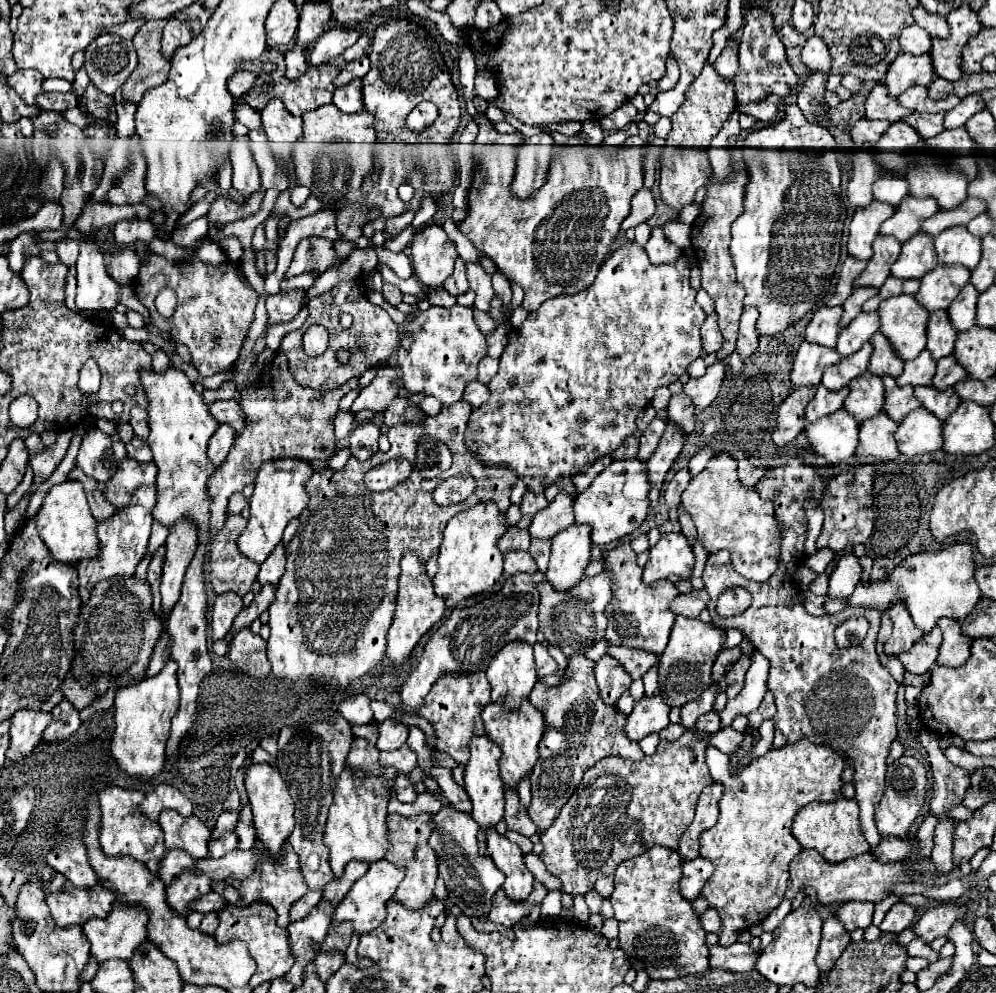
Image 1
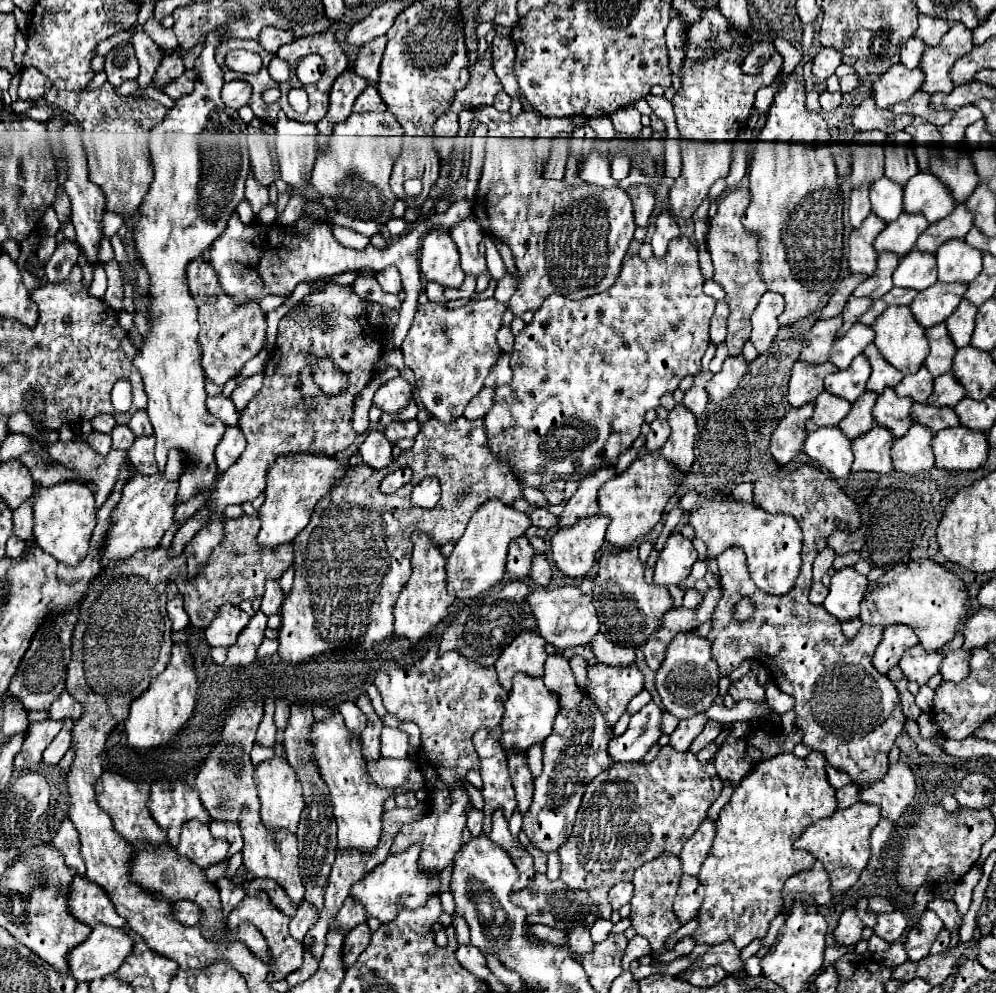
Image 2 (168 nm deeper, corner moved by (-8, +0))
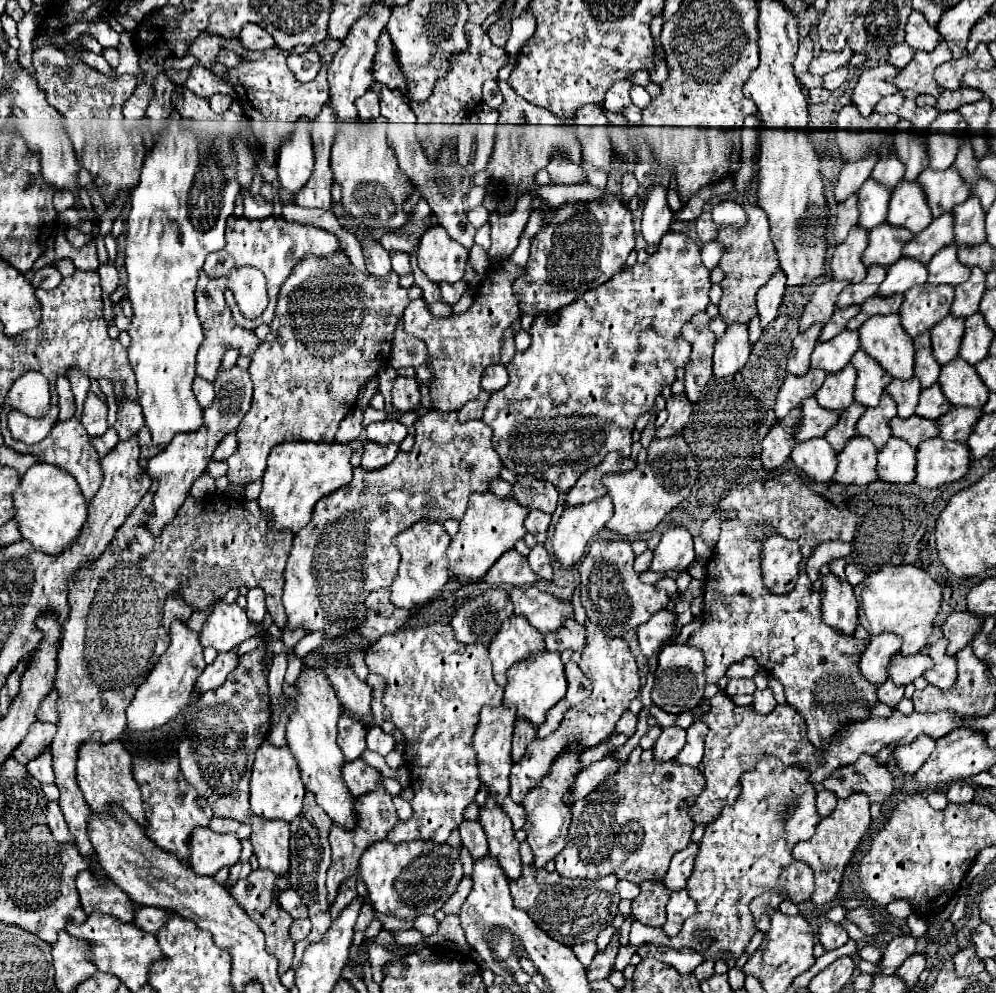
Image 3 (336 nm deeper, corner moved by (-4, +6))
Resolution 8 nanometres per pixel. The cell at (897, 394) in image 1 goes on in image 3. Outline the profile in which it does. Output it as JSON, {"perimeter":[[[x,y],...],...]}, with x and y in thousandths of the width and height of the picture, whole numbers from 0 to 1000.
{"perimeter":[[[890,395],[884,401],[884,407],[880,411],[871,411],[867,419],[861,423],[859,433],[863,439],[871,439],[882,453],[894,443],[894,423],[900,419],[900,405]]]}

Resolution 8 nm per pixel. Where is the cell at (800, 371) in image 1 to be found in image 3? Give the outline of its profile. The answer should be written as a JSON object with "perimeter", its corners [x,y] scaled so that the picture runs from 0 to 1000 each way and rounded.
{"perimeter":[[[813,371],[807,379],[797,379],[797,377],[791,377],[787,381],[787,387],[779,399],[779,419],[781,423],[785,423],[795,411],[803,409],[803,405],[811,399],[815,399],[821,391],[823,391],[823,385],[827,385],[827,379],[829,375],[823,373],[823,371]]]}

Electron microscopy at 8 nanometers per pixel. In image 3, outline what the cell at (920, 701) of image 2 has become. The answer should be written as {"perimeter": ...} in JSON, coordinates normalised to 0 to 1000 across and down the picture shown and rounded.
{"perimeter":[[[924,739],[914,749],[902,751],[898,757],[898,763],[908,779],[918,779],[932,765],[932,761],[938,757],[938,753],[940,753],[940,745],[930,739]]]}

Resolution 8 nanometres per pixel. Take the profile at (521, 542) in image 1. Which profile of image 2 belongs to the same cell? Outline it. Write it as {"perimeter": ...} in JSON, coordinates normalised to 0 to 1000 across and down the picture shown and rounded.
{"perimeter":[[[528,540],[518,542],[512,548],[510,574],[508,574],[508,578],[512,580],[512,584],[528,584],[532,580],[534,560],[536,560],[536,554],[534,554],[534,550],[532,550],[532,546],[530,546]]]}

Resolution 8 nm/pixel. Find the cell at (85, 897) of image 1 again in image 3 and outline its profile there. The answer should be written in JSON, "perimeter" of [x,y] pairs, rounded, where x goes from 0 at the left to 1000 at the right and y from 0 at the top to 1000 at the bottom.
{"perimeter":[[[82,876],[76,882],[76,894],[80,900],[80,910],[88,922],[102,918],[122,928],[135,926],[135,910],[116,890],[108,888],[106,892],[100,892],[90,876]]]}

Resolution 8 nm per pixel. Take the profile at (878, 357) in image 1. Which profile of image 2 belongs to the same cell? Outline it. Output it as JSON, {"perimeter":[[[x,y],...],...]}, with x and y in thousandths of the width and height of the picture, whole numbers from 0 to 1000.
{"perimeter":[[[873,346],[865,356],[871,361],[873,371],[876,371],[876,377],[873,377],[871,387],[869,387],[869,393],[871,393],[871,395],[886,397],[888,391],[900,389],[900,387],[908,381],[908,377],[904,377],[904,373],[900,373],[898,369],[894,369],[894,367],[886,361],[886,356],[880,352],[878,346]]]}

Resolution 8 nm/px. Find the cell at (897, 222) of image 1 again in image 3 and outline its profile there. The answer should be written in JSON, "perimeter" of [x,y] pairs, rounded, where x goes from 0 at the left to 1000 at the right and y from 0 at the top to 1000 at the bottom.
{"perimeter":[[[888,224],[880,230],[873,232],[871,240],[871,250],[865,256],[867,268],[884,266],[884,268],[894,268],[906,258],[906,250],[918,236],[912,234],[912,230],[898,230],[896,226]]]}

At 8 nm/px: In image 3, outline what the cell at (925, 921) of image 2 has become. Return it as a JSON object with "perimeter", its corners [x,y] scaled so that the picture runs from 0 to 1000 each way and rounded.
{"perimeter":[[[916,941],[900,943],[888,957],[888,965],[884,969],[886,981],[898,981],[910,965],[914,965],[920,959],[920,945]]]}

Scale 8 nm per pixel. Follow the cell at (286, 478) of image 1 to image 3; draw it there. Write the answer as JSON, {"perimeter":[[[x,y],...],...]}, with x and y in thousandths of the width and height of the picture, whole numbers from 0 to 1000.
{"perimeter":[[[285,445],[273,451],[271,459],[269,459],[269,471],[265,475],[265,489],[263,489],[263,497],[259,502],[261,514],[265,516],[265,520],[269,522],[269,530],[271,534],[293,534],[299,536],[301,532],[305,532],[315,516],[317,506],[323,499],[329,499],[333,493],[343,491],[345,487],[349,487],[353,483],[353,467],[351,467],[351,459],[353,453],[347,447],[335,445],[335,447],[317,447],[317,445]]]}

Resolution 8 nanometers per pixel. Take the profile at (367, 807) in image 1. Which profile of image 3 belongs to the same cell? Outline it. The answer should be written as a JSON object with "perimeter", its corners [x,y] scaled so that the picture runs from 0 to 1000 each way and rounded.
{"perimeter":[[[321,675],[303,677],[297,691],[301,693],[301,699],[297,701],[299,717],[291,721],[291,727],[287,731],[289,753],[299,765],[305,792],[317,800],[317,808],[325,814],[325,818],[333,824],[335,830],[353,836],[359,830],[357,820],[359,804],[349,796],[343,783],[343,771],[347,765],[337,747],[337,729],[343,719],[343,711],[337,699],[333,697],[333,689],[329,689],[329,683]]]}

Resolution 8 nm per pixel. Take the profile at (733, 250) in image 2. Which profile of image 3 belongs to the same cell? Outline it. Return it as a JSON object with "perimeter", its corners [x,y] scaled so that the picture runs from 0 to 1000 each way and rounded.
{"perimeter":[[[745,203],[743,205],[749,213],[749,228],[721,228],[719,244],[727,248],[727,256],[723,260],[721,270],[729,276],[725,282],[725,304],[723,304],[723,318],[729,328],[735,326],[751,326],[759,318],[759,294],[767,288],[781,272],[781,258],[777,246],[771,238],[771,220],[769,213],[761,209],[761,205]]]}

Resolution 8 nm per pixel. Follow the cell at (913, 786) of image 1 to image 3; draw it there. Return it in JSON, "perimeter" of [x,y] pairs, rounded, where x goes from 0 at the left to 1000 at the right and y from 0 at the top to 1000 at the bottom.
{"perimeter":[[[871,759],[863,761],[857,769],[841,773],[835,781],[831,781],[831,785],[827,785],[827,794],[837,798],[841,804],[867,798],[873,808],[888,810],[898,800],[898,779],[892,771]]]}

